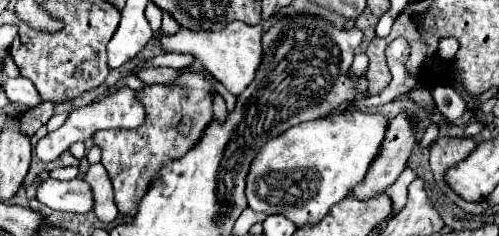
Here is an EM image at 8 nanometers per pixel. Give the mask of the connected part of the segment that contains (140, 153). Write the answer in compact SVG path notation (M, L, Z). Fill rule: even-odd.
M181 74L179 84L151 84L137 90L137 98L145 108L145 122L133 130L99 130L93 144L101 148L101 164L105 166L121 216L135 216L141 198L169 160L185 156L203 136L213 120L213 82L203 74Z

